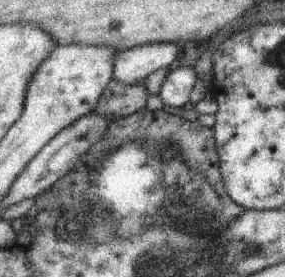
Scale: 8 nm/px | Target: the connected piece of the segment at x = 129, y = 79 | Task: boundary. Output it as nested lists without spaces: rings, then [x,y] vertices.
[[[152,42],[117,50],[110,80],[122,84],[143,81],[156,69],[174,66],[178,46],[173,42]]]

